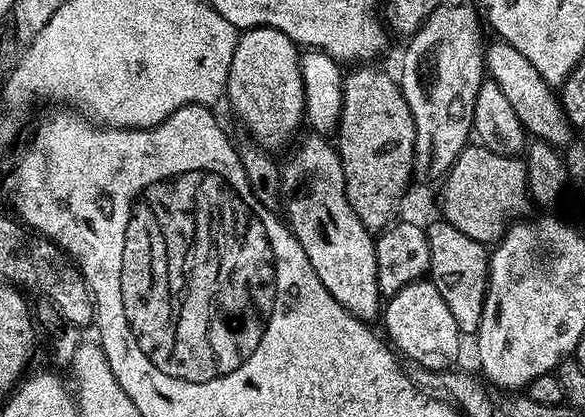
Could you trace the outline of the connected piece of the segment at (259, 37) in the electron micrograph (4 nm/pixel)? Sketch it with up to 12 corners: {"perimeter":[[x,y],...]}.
{"perimeter":[[244,30],[225,99],[275,153],[305,119],[300,48]]}

